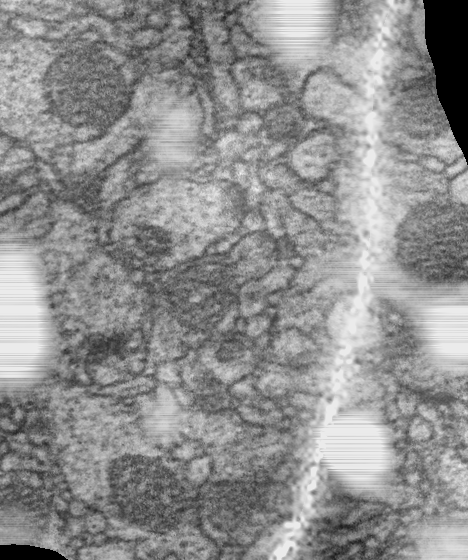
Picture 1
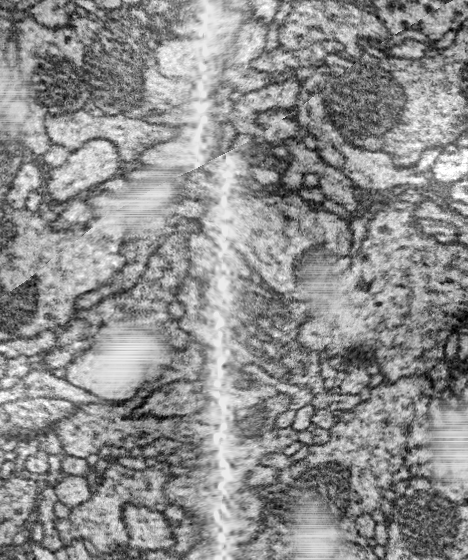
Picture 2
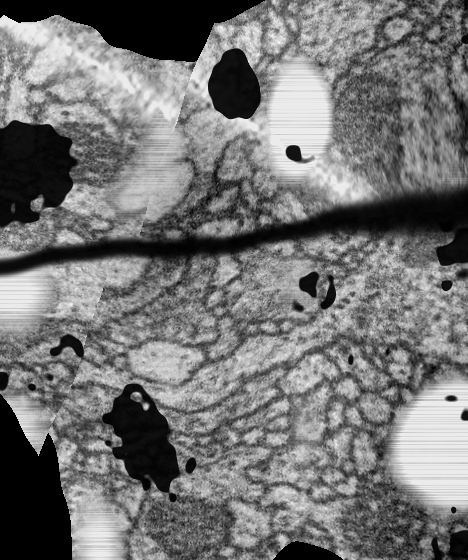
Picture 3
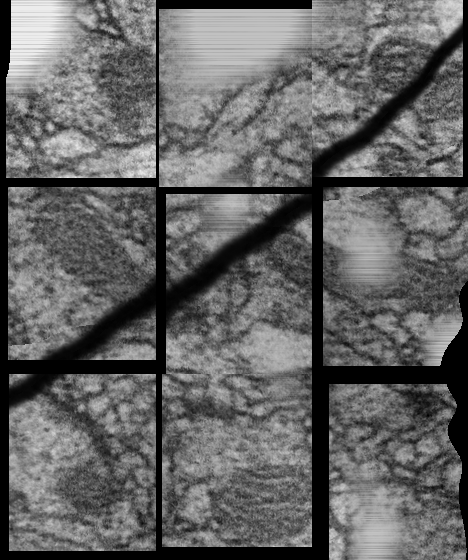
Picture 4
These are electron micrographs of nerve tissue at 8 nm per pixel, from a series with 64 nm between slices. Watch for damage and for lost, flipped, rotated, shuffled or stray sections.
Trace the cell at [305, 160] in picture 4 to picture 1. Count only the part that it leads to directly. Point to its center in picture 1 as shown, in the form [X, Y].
[256, 94]

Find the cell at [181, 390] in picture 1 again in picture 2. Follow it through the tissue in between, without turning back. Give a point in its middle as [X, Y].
[285, 418]

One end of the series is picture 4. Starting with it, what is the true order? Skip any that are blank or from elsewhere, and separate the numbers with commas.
4, 3, 2, 1

